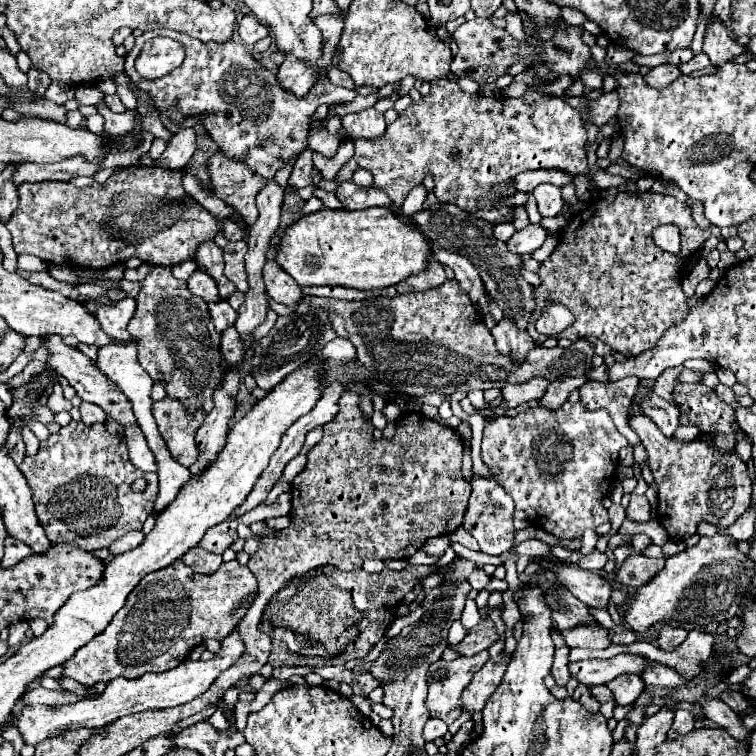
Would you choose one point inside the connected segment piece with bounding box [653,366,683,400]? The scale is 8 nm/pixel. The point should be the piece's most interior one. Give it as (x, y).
(665, 384)

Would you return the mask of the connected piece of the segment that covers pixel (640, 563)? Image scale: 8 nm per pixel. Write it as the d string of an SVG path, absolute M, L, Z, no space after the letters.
M631 546L629 556L621 562L621 566L615 572L615 580L627 588L639 588L647 584L659 570L663 570L663 566L665 560L649 558Z

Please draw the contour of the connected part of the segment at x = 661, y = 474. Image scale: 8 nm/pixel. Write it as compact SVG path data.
M649 388L637 390L633 402L635 416L629 426L637 432L649 456L649 468L653 472L659 496L659 522L671 540L685 540L697 534L697 526L701 522L709 522L717 528L731 526L751 504L751 480L747 476L747 466L741 462L737 452L731 456L719 456L719 460L715 460L711 440L695 438L693 442L677 442L667 438L653 420L639 412L639 404L647 392Z

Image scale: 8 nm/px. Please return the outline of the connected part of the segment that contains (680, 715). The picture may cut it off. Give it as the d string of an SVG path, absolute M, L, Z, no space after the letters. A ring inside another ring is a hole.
M687 710L677 711L673 724L667 734L667 739L672 740L684 736L695 728L695 719Z

